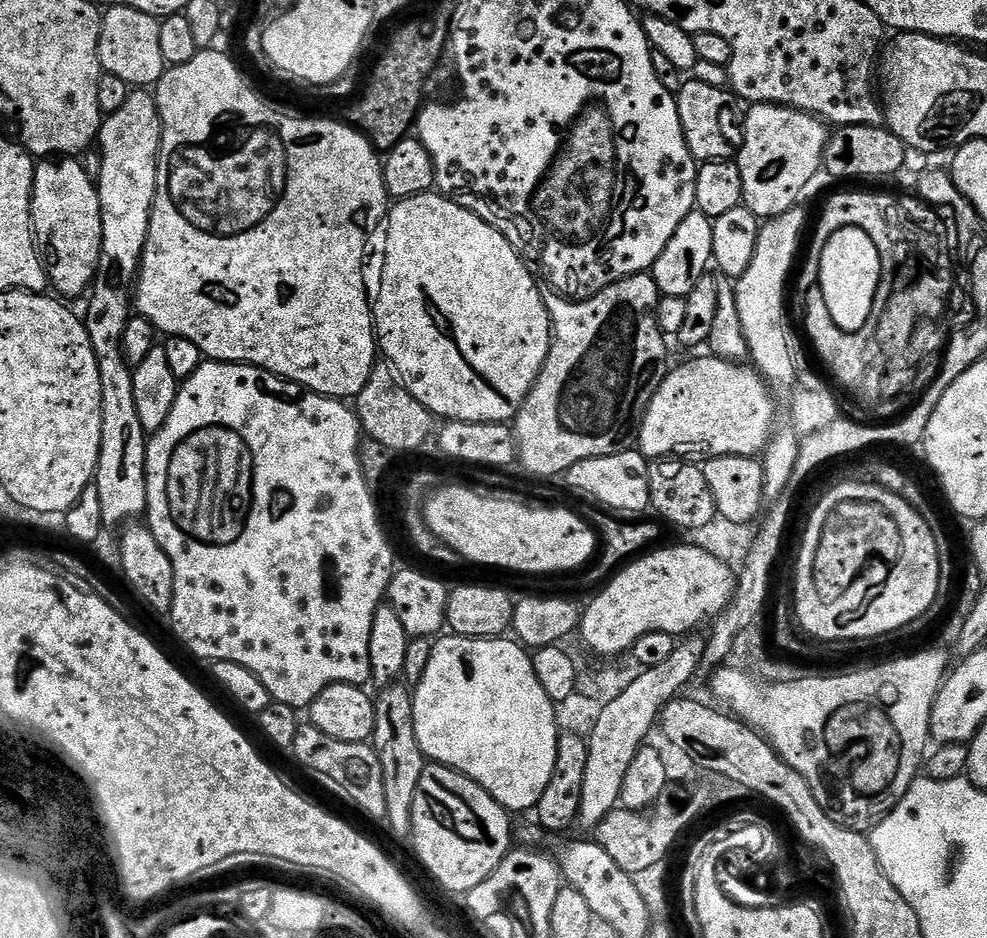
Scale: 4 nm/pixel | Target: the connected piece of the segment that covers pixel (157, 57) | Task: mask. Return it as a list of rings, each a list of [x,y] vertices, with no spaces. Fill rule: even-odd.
[[[113,3],[109,7],[109,12],[105,11],[100,17],[100,37],[98,38],[98,58],[100,66],[104,72],[114,74],[114,78],[122,78],[133,89],[151,89],[160,79],[166,70],[164,59],[162,58],[162,45],[160,44],[160,20],[150,14],[142,14],[142,10],[134,10],[130,6],[118,6]]]

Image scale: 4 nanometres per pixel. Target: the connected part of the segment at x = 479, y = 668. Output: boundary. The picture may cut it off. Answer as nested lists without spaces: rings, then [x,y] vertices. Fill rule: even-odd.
[[[455,634],[441,635],[432,645],[425,673],[414,686],[412,705],[414,734],[418,734],[418,746],[429,761],[469,776],[509,813],[523,814],[527,808],[536,806],[542,790],[550,783],[550,774],[554,774],[561,729],[556,724],[556,705],[542,690],[542,682],[538,682],[531,655],[515,639],[475,640]]]

